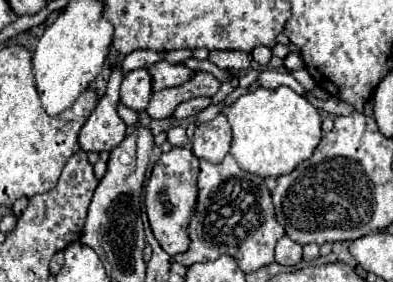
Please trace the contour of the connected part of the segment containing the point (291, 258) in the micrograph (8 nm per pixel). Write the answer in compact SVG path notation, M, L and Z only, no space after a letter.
M283 236L275 246L275 262L283 266L295 266L301 262L301 244Z

